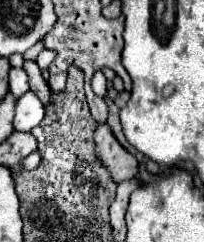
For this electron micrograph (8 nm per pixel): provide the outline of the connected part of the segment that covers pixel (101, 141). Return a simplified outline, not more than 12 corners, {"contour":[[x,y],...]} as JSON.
{"contour":[[108,124],[94,132],[96,156],[116,184],[138,176],[138,162]]}

